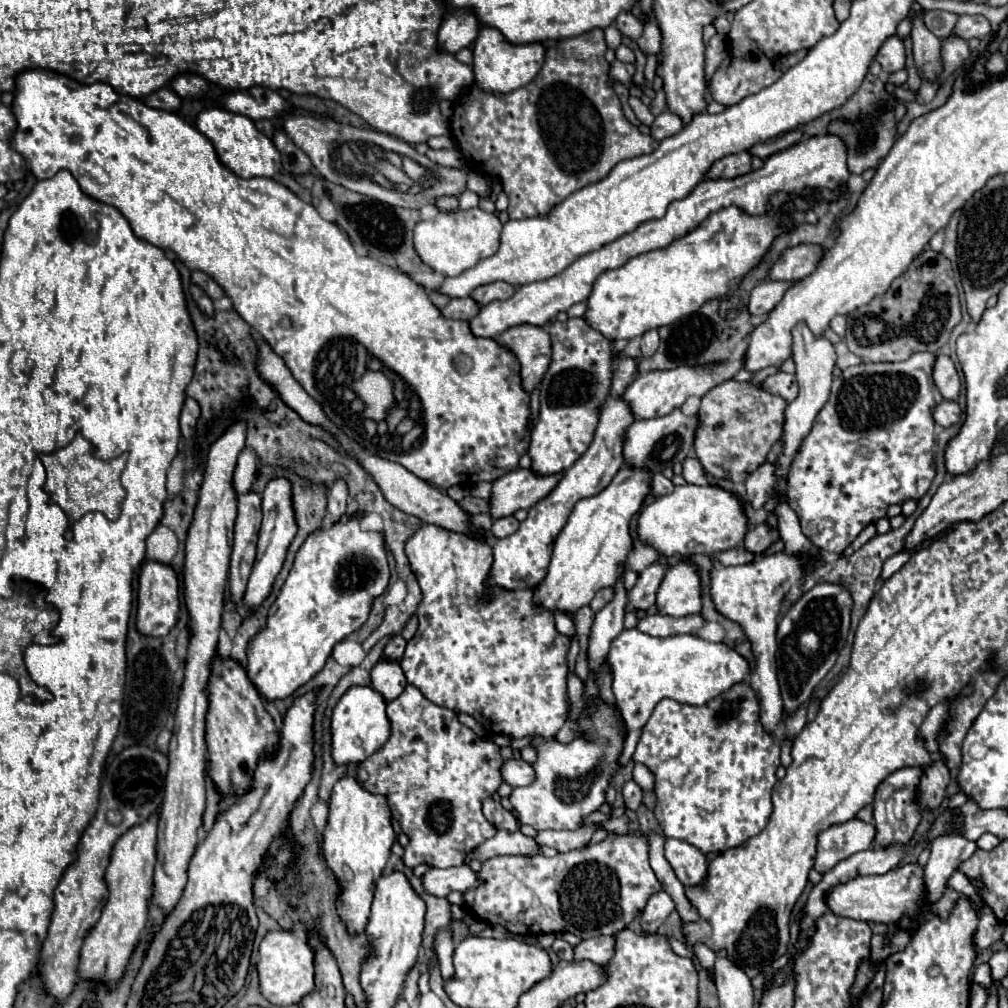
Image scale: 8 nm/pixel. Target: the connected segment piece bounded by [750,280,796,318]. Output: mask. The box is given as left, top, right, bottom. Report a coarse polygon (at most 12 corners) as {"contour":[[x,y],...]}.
{"contour":[[760,282],[750,296],[756,318],[772,312],[796,282]]}

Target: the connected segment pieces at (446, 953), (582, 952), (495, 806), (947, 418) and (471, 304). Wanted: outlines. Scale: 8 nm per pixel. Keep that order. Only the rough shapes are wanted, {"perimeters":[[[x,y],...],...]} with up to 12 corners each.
{"perimeters":[[[452,934],[436,936],[436,954],[442,978],[448,982],[454,974]],[[616,936],[582,940],[574,958],[608,964]],[[496,800],[484,802],[484,816],[496,830],[516,832],[516,818]],[[942,400],[934,422],[942,428],[958,424],[962,416],[956,402]],[[452,298],[446,318],[472,320],[480,312],[474,298]]]}

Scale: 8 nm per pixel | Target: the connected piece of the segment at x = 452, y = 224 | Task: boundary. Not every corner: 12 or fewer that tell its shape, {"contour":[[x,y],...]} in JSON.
{"contour":[[482,208],[414,228],[424,264],[458,276],[496,254],[502,222]]}

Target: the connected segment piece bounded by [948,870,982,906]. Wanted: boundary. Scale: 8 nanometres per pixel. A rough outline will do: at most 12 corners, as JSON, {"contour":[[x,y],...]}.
{"contour":[[954,872],[948,884],[968,894],[978,906],[982,900],[972,882],[962,874]]}

